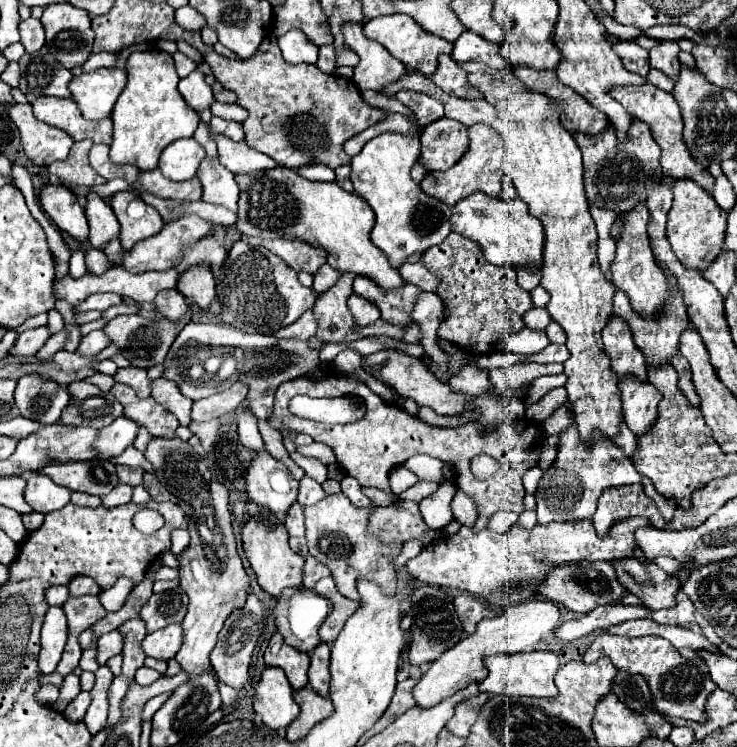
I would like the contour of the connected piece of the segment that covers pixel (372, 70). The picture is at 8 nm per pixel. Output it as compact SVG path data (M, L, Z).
M345 23L341 31L345 35L345 43L359 55L353 75L353 81L359 89L381 91L405 75L403 63L397 61L383 45L365 37L359 23Z

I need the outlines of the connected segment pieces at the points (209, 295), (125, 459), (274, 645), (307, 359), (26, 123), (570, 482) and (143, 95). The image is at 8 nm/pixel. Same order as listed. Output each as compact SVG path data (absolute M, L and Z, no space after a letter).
M197 265L191 267L189 271L185 271L179 281L177 281L177 289L195 305L199 305L201 309L207 309L209 303L215 297L215 279L213 273L207 265Z
M129 445L119 457L113 457L111 463L113 463L113 465L127 465L127 467L141 467L141 469L145 469L145 471L151 471L151 469L153 469L151 463L143 459L143 453L137 451L133 445Z
M275 633L265 651L265 663L269 667L281 667L293 685L293 689L301 689L307 685L307 667L309 655L289 647L279 633Z
M189 323L177 335L171 351L165 359L163 377L175 381L183 395L197 401L225 391L235 381L251 385L249 409L257 417L269 419L273 413L273 397L281 383L307 375L307 371L319 367L319 351L309 349L307 341L277 339L273 335L249 335L229 325L201 325Z
M11 105L9 117L17 125L21 133L21 143L25 149L25 155L35 165L49 165L53 161L67 159L69 149L73 145L73 139L57 127L51 127L39 119L35 119L31 105Z
M571 423L565 431L561 431L557 459L553 467L543 473L543 479L537 487L537 523L549 525L553 521L591 521L601 493L607 487L619 487L629 483L641 483L641 475L623 455L623 451L615 443L597 443L593 451L585 451L585 447L577 443L577 427L573 427Z
M135 51L125 63L127 85L121 91L111 119L113 143L111 157L115 163L131 163L141 171L157 167L161 151L175 139L191 137L199 125L199 115L193 111L177 91L179 75L173 57L167 51Z

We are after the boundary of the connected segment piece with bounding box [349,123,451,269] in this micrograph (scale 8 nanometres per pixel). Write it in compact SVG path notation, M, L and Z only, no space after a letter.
M413 123L409 135L401 133L381 133L365 143L363 151L351 159L351 183L355 193L365 197L365 201L375 211L375 227L371 231L371 241L387 255L389 263L397 269L405 259L417 251L427 251L429 247L441 243L449 233L451 209L437 199L425 195L419 185L411 179L409 169L419 159L419 129Z

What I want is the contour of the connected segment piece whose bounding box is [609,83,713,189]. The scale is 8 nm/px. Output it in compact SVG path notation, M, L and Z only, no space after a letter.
M645 83L645 85L613 87L613 91L609 91L609 95L613 95L627 109L629 115L633 115L635 119L649 125L655 143L661 147L661 171L667 179L673 179L673 181L675 179L693 179L703 189L713 187L713 177L707 171L701 171L701 167L697 167L697 163L693 163L693 159L689 159L689 151L685 151L685 143L681 141L683 119L681 119L677 101L671 93L661 91L659 87L655 87L651 83Z

